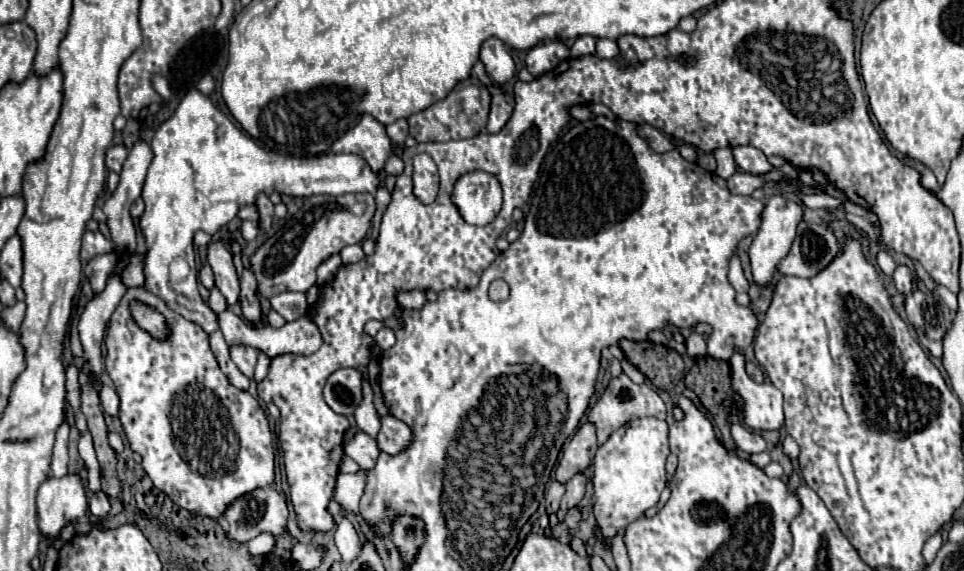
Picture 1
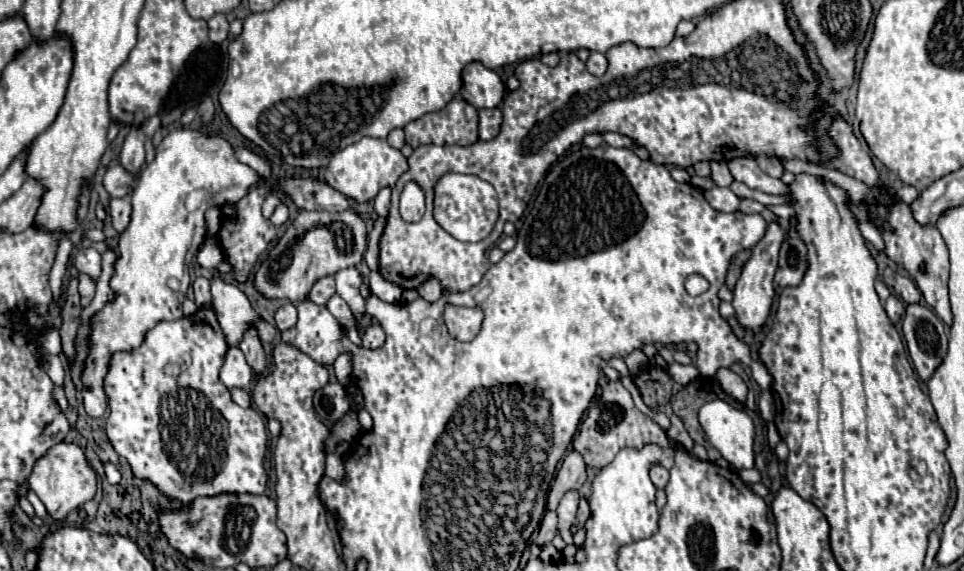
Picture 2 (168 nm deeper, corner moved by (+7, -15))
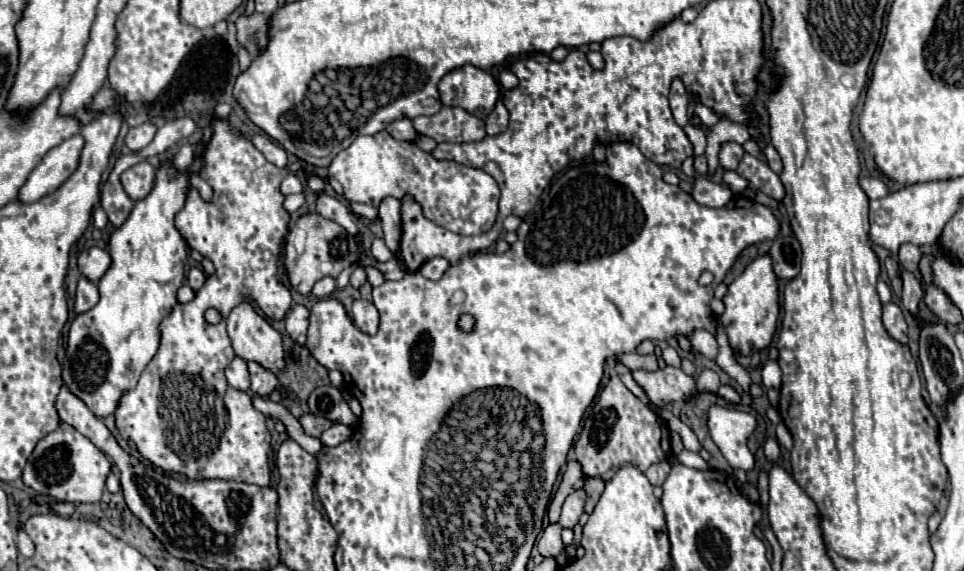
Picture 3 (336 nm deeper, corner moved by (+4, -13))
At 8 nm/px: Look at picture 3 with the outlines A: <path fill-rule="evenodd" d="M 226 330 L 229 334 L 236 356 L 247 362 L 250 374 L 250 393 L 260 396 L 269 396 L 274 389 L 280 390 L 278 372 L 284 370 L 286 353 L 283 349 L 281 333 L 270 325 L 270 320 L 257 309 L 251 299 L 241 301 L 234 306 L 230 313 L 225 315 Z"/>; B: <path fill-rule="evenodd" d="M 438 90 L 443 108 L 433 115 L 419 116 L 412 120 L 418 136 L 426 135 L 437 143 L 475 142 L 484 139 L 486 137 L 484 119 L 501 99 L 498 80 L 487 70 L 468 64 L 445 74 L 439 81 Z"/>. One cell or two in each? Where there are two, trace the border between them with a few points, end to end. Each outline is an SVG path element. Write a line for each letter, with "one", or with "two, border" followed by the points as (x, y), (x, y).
A: two, border (247, 362), (255, 360), (276, 374)
B: two, border (444, 106), (460, 106), (483, 120)

